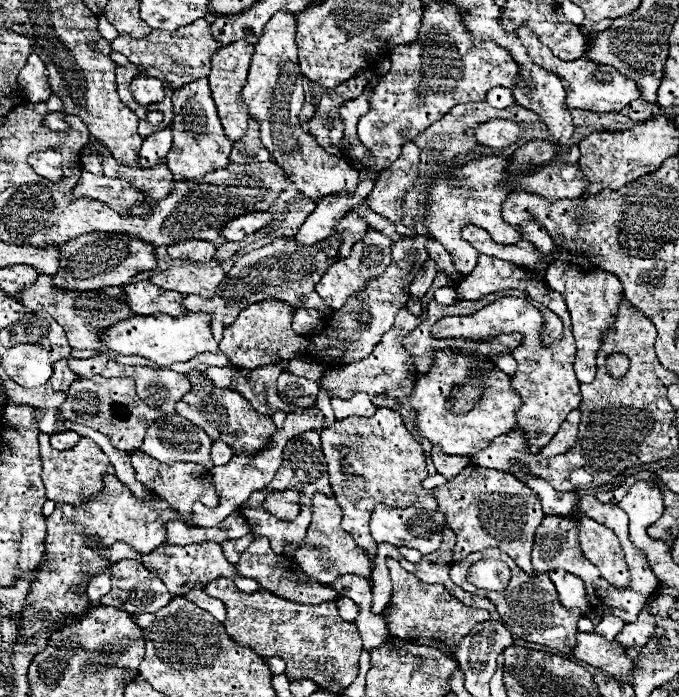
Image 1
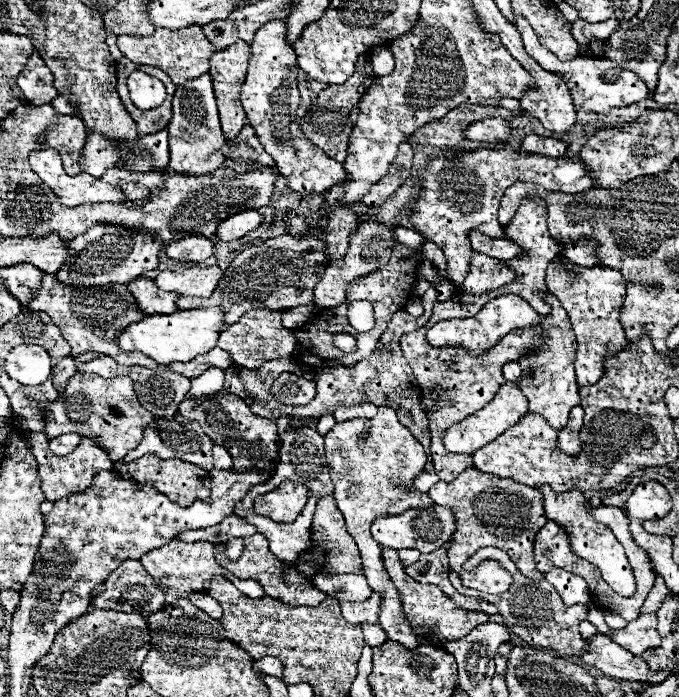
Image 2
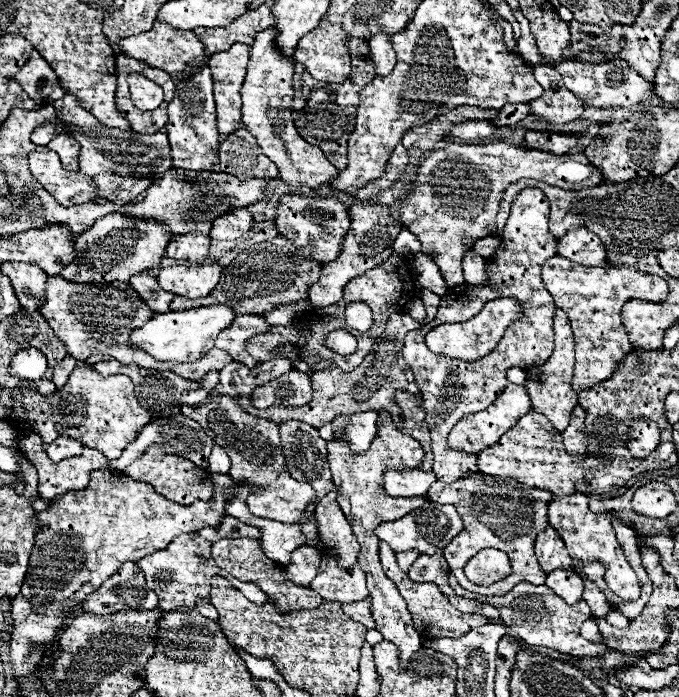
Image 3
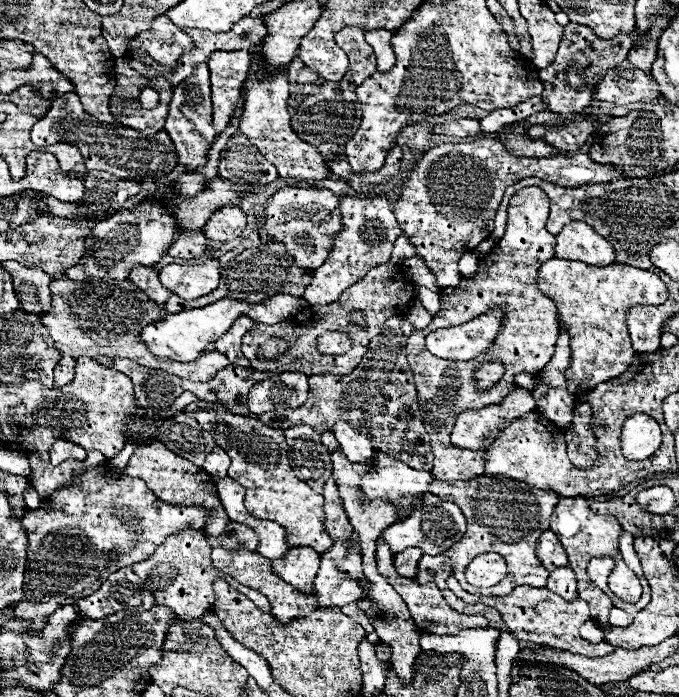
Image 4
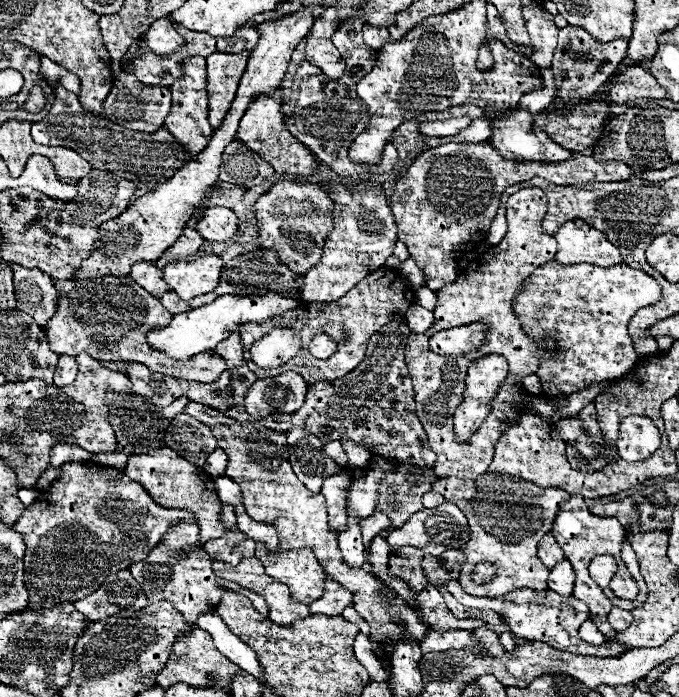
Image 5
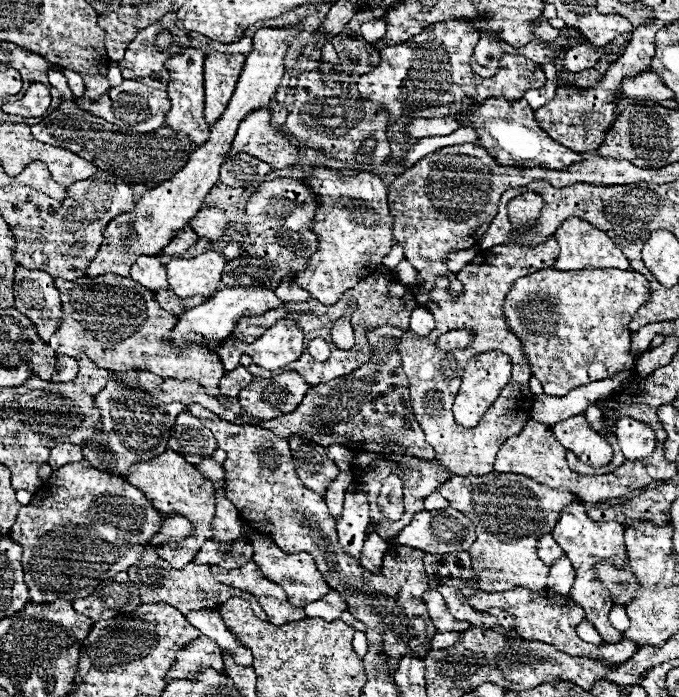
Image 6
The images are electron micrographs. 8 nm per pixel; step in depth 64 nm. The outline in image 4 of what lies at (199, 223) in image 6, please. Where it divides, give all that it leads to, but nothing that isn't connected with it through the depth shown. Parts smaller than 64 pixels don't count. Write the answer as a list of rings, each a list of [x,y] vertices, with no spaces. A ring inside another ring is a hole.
[[[222,206],[218,208],[218,212],[214,212],[214,216],[210,216],[202,232],[208,240],[228,242],[238,238],[244,228],[246,228],[246,216],[242,214],[242,210],[236,206]]]

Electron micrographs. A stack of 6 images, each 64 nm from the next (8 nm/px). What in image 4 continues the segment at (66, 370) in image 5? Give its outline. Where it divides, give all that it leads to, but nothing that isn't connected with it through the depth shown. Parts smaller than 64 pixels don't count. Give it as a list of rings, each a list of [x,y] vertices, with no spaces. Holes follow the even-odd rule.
[[[64,354],[54,368],[54,386],[70,384],[74,380],[74,366],[76,366],[76,360]]]

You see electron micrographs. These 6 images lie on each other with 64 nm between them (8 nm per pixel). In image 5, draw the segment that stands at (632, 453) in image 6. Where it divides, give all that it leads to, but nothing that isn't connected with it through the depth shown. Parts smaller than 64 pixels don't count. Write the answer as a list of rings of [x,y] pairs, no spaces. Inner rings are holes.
[[[630,416],[620,424],[616,446],[620,456],[628,462],[646,460],[660,448],[660,432],[649,418]]]

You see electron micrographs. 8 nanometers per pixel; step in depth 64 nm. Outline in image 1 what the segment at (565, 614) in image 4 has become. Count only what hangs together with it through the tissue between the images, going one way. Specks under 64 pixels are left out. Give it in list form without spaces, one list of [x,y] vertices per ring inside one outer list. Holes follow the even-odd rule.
[[[486,548],[482,552],[474,552],[470,556],[466,556],[466,560],[462,560],[462,564],[454,564],[450,568],[450,578],[454,584],[458,584],[460,588],[464,588],[470,594],[478,594],[484,596],[488,600],[492,600],[496,604],[496,610],[502,614],[502,622],[510,628],[510,632],[514,632],[516,636],[520,636],[526,642],[536,642],[536,644],[544,644],[550,648],[556,648],[560,652],[572,652],[572,648],[576,646],[576,634],[578,634],[578,620],[584,616],[582,610],[578,608],[562,608],[562,604],[556,606],[556,588],[554,584],[550,584],[550,578],[546,574],[542,576],[526,576],[516,564],[514,560],[510,560],[510,556],[506,556],[506,552],[498,550],[498,548]],[[484,558],[496,558],[508,564],[512,578],[506,590],[502,592],[488,592],[488,590],[480,590],[476,586],[472,586],[466,580],[466,572],[470,570],[472,564],[476,564],[478,560]]]

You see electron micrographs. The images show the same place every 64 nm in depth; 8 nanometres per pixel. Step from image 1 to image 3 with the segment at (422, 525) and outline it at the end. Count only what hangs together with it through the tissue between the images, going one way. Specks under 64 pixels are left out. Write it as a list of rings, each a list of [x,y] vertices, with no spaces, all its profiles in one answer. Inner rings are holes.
[[[428,502],[424,508],[418,508],[406,516],[402,516],[396,522],[384,522],[382,526],[376,528],[376,536],[382,542],[388,542],[394,552],[402,550],[420,550],[422,554],[436,554],[446,548],[458,534],[462,532],[462,518],[458,516],[456,508],[452,504],[436,504]]]

